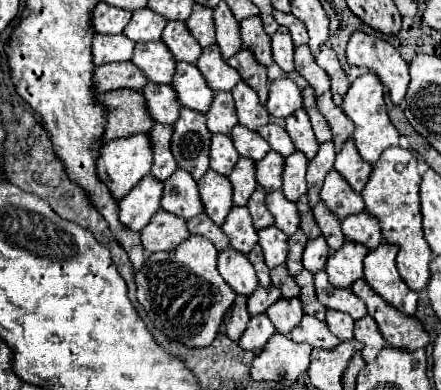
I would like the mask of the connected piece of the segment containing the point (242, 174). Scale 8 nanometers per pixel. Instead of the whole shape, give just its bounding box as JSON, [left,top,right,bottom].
[228,158,256,206]

